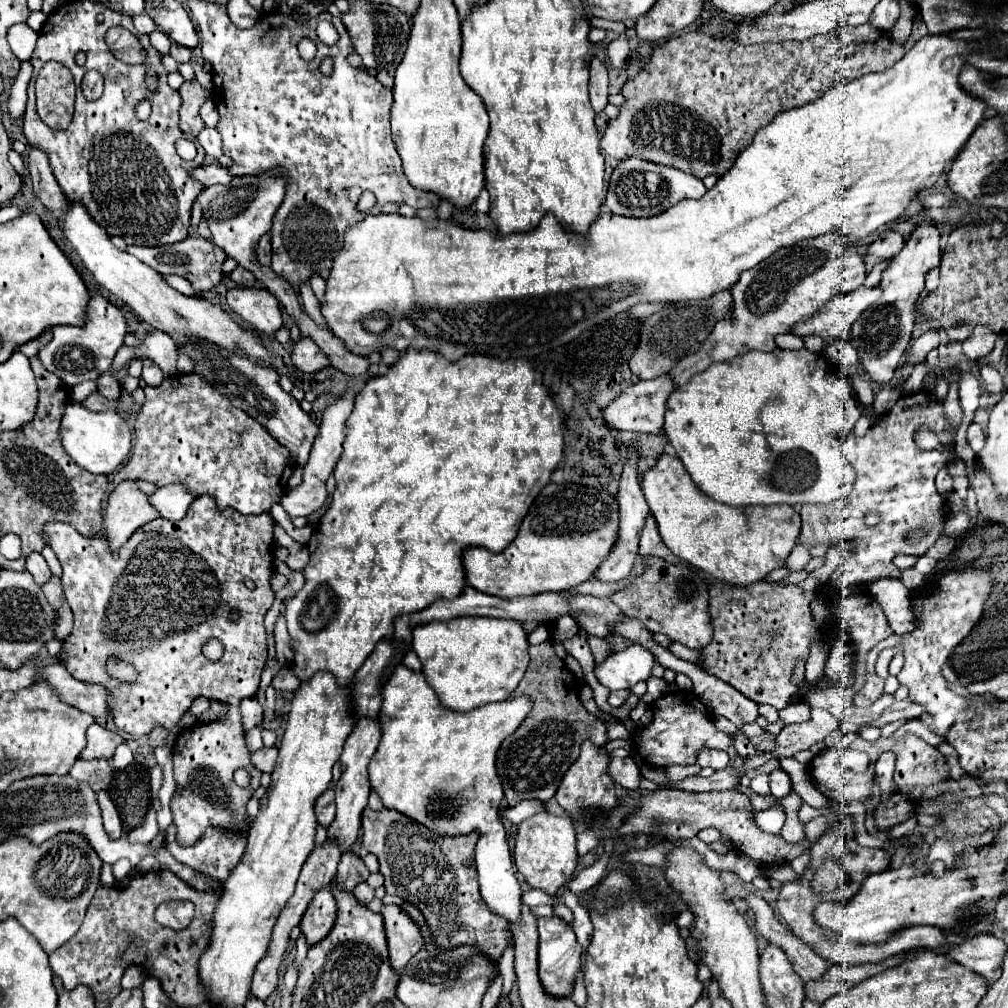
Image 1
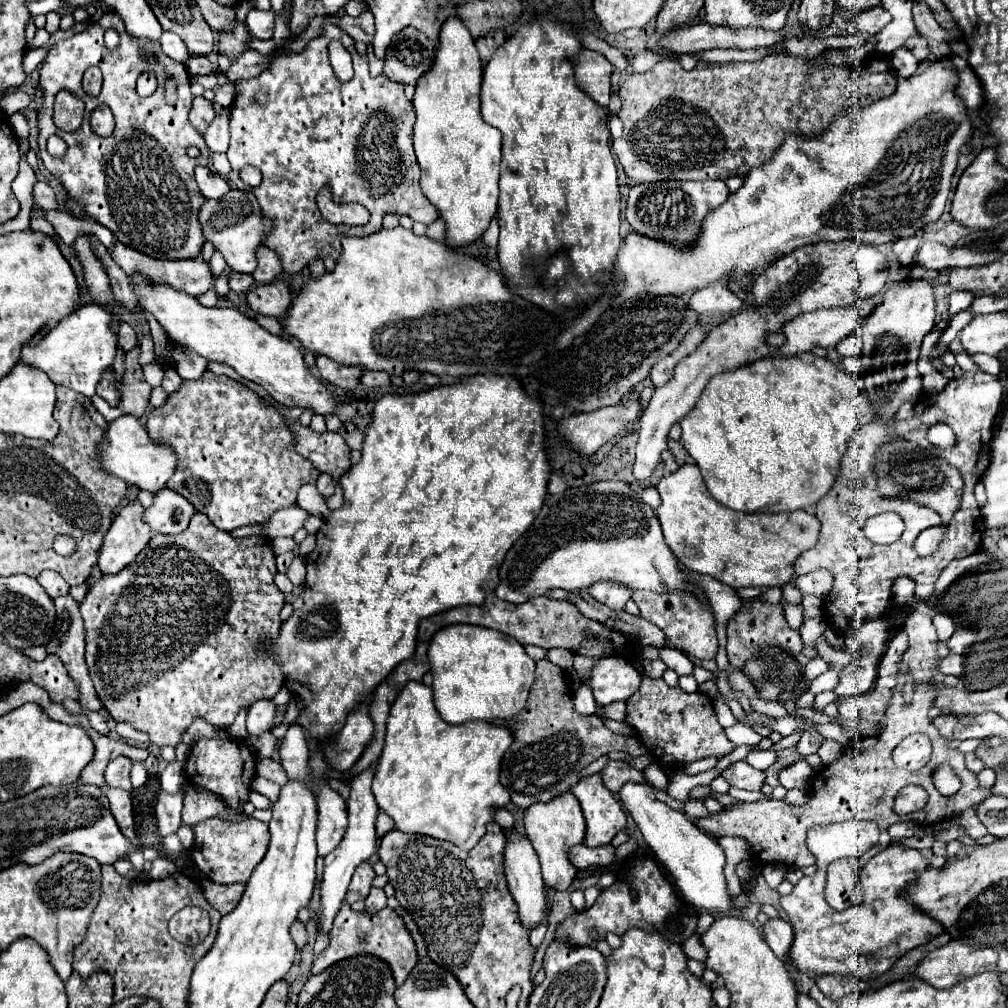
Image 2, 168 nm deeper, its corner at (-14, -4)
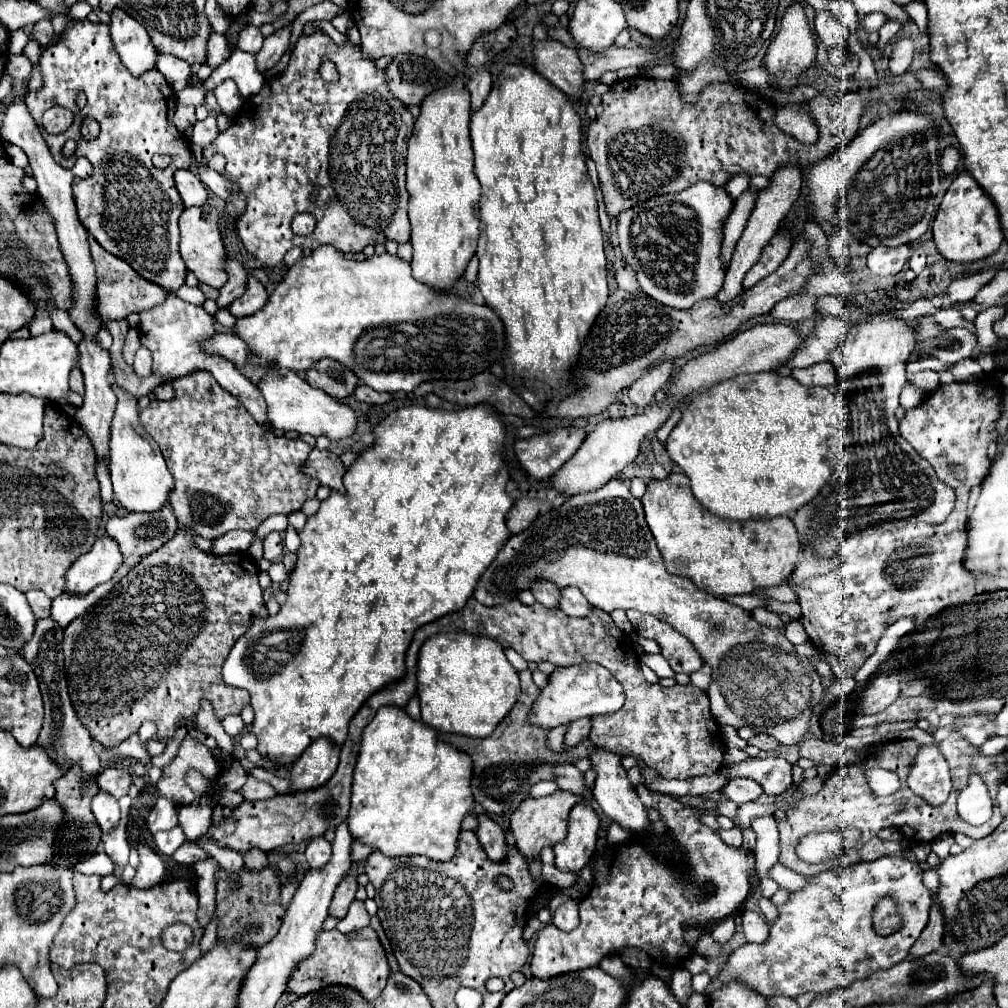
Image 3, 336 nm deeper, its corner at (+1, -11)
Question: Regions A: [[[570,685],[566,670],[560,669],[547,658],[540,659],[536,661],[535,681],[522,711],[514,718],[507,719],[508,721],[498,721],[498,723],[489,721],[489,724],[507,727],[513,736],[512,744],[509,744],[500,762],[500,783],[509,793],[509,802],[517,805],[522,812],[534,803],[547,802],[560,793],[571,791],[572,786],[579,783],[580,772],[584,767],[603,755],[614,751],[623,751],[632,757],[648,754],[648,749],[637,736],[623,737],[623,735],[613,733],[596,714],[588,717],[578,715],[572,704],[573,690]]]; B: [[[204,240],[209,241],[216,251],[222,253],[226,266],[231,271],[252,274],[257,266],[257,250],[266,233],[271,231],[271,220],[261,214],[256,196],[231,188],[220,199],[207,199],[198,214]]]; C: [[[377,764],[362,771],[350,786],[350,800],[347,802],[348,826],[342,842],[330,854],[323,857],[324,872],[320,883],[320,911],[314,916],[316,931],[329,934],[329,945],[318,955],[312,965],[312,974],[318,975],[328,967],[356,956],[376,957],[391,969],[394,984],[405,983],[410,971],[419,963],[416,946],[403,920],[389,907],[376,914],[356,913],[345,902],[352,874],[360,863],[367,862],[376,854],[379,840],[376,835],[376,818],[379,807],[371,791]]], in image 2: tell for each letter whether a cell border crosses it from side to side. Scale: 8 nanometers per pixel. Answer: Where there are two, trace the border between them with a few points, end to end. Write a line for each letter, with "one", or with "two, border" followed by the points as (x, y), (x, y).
A: one
B: one
C: two, border (345, 902), (333, 918), (329, 934)

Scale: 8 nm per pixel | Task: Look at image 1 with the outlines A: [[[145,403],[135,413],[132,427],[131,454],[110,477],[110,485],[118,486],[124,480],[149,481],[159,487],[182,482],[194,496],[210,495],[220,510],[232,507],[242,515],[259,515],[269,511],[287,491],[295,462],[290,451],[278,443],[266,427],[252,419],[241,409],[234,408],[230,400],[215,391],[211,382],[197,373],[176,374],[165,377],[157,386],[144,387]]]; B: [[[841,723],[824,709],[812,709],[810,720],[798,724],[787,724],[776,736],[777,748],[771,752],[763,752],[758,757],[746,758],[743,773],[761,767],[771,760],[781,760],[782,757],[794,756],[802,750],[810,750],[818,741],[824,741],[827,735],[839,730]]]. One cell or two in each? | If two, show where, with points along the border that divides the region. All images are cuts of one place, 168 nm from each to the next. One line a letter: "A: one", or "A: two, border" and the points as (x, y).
A: one
B: one

